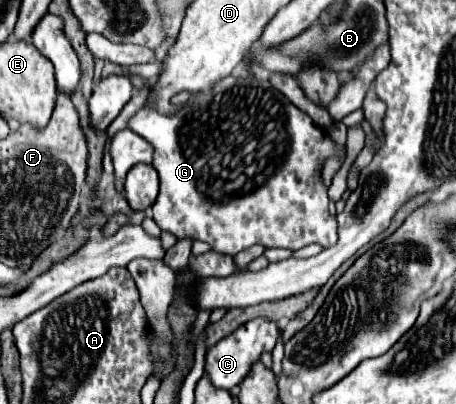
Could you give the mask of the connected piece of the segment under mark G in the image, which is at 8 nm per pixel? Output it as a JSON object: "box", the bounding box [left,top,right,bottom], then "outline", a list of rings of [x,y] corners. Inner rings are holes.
{"box":[128,76,346,256],"outline":[[[234,76],[222,78],[220,82],[216,82],[216,86],[212,86],[212,90],[208,90],[208,94],[200,94],[200,98],[196,98],[196,102],[192,104],[188,102],[188,94],[176,94],[172,102],[180,102],[180,110],[172,116],[162,116],[162,114],[156,114],[156,110],[148,110],[146,106],[142,106],[128,120],[128,128],[140,134],[144,140],[148,140],[150,146],[154,148],[152,166],[160,174],[160,194],[152,206],[152,216],[162,230],[172,232],[176,238],[202,240],[210,244],[214,252],[228,254],[228,256],[236,256],[240,250],[246,250],[254,244],[262,244],[264,248],[288,248],[288,250],[300,250],[308,244],[320,244],[322,248],[330,248],[336,244],[338,240],[336,238],[336,216],[330,216],[328,212],[328,196],[326,196],[326,186],[322,182],[322,168],[324,168],[324,162],[332,156],[342,156],[342,162],[344,162],[346,154],[342,154],[336,148],[330,134],[322,130],[320,126],[316,126],[306,112],[298,110],[280,90],[272,88],[268,80],[262,82],[256,78],[234,78]]]}

